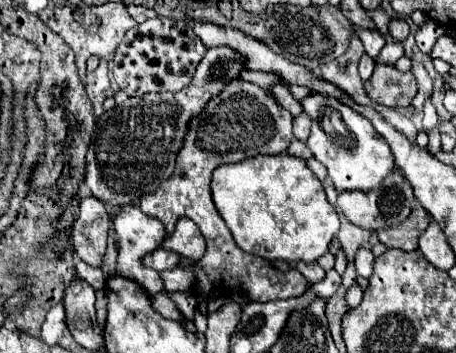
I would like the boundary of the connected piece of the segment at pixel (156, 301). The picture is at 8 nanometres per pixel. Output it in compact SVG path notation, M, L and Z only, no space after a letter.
M165 290L153 296L152 307L166 319L174 321L180 321L181 319L181 311L176 307L176 304L172 302L172 300L167 296L167 292Z

